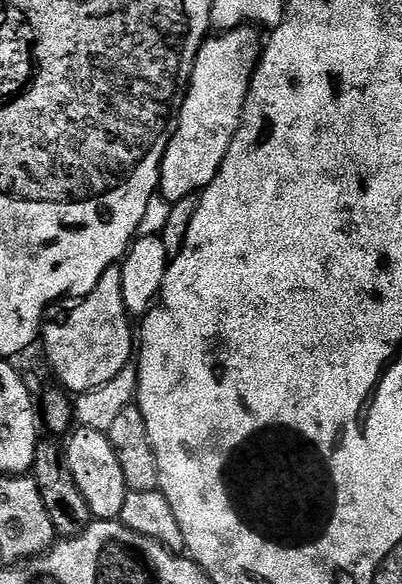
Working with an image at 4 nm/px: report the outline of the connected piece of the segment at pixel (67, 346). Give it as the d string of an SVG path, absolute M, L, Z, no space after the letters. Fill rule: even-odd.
M119 265L111 266L91 292L77 299L65 314L49 317L43 323L42 346L44 342L44 354L64 384L63 389L79 396L94 388L102 388L102 384L114 380L114 376L133 361L134 322L126 308L126 300L122 298Z

